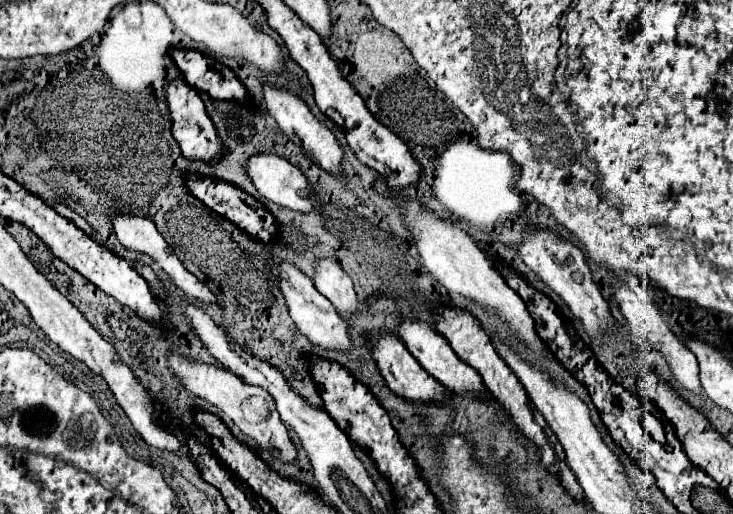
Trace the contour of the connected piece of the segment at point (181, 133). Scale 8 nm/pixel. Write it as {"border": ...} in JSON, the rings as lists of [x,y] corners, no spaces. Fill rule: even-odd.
{"border":[[[171,81],[171,85],[167,87],[167,99],[169,99],[169,109],[171,109],[171,119],[173,119],[171,131],[179,143],[185,159],[203,161],[209,165],[219,163],[227,155],[227,149],[225,149],[213,121],[209,119],[209,115],[205,111],[205,105],[203,105],[199,93],[185,81]]]}

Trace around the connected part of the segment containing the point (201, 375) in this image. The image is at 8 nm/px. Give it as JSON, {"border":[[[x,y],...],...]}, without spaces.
{"border":[[[169,355],[169,367],[171,371],[183,381],[183,387],[187,391],[191,391],[197,397],[207,399],[211,405],[217,405],[225,415],[229,415],[229,419],[251,439],[255,439],[259,443],[259,447],[267,453],[271,453],[273,457],[285,461],[285,463],[295,463],[297,459],[297,447],[293,445],[289,431],[285,427],[285,423],[281,421],[277,409],[275,409],[275,401],[273,397],[259,385],[247,385],[241,377],[237,377],[235,373],[229,373],[225,369],[201,363],[201,361],[193,361],[193,359],[185,359],[183,355]]]}

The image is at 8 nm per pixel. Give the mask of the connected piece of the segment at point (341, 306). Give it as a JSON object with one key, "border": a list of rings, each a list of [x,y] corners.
{"border":[[[329,259],[319,261],[315,265],[315,271],[317,271],[315,287],[319,289],[319,293],[323,293],[337,307],[343,319],[353,319],[359,311],[357,309],[359,299],[349,275],[345,275],[345,271]]]}

